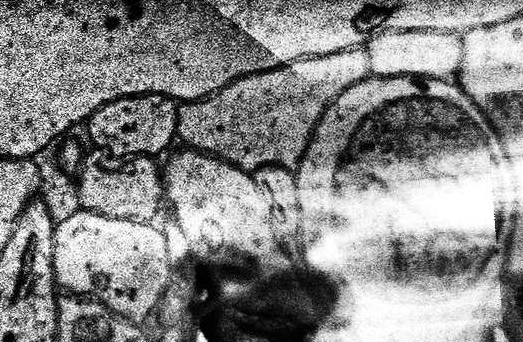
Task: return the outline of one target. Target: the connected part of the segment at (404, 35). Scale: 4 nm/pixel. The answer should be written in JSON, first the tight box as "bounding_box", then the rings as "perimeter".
{"bounding_box":[365,25,456,79],"perimeter":[[[434,25],[424,27],[387,27],[365,40],[371,72],[375,76],[408,75],[419,79],[445,79],[456,71],[456,39]]]}

